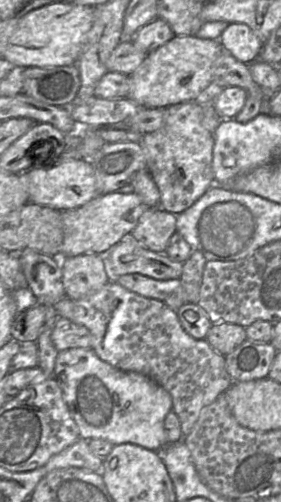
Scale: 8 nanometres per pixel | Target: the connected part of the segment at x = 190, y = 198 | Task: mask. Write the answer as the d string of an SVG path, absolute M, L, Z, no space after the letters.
M189 101L164 108L164 125L143 135L140 142L146 158L146 169L160 192L159 206L167 212L180 214L191 207L214 183L212 169L214 133L203 126L203 107L198 101Z

